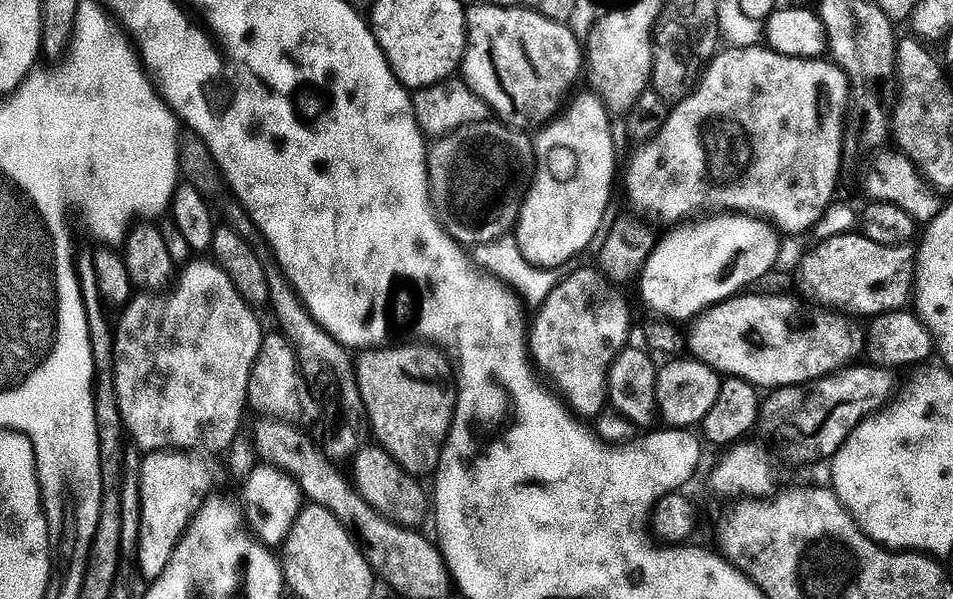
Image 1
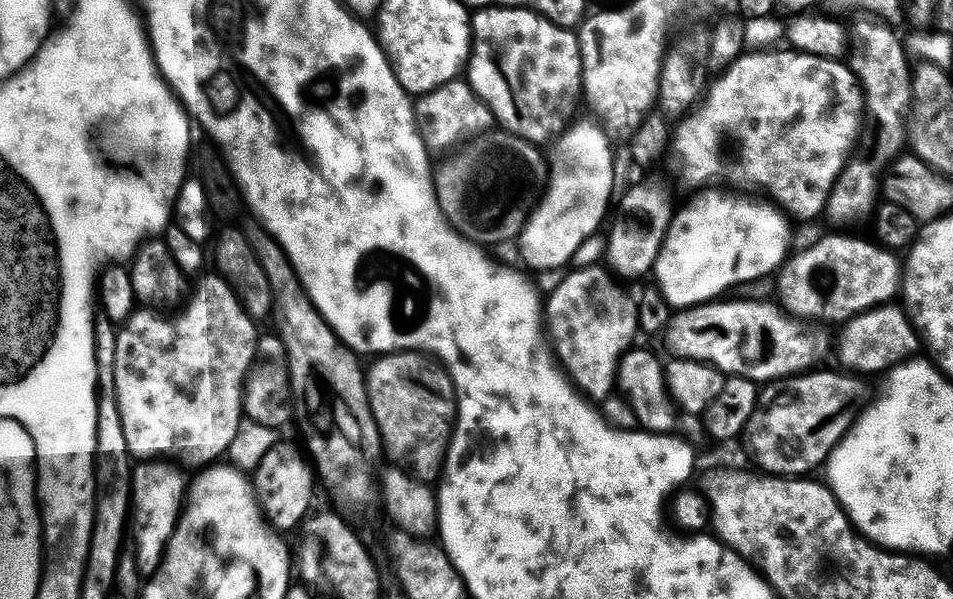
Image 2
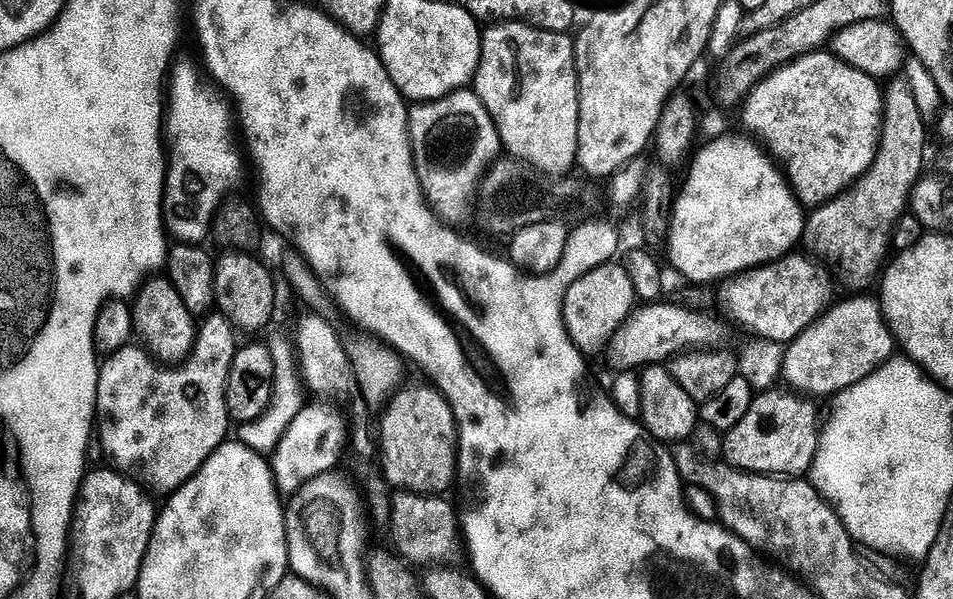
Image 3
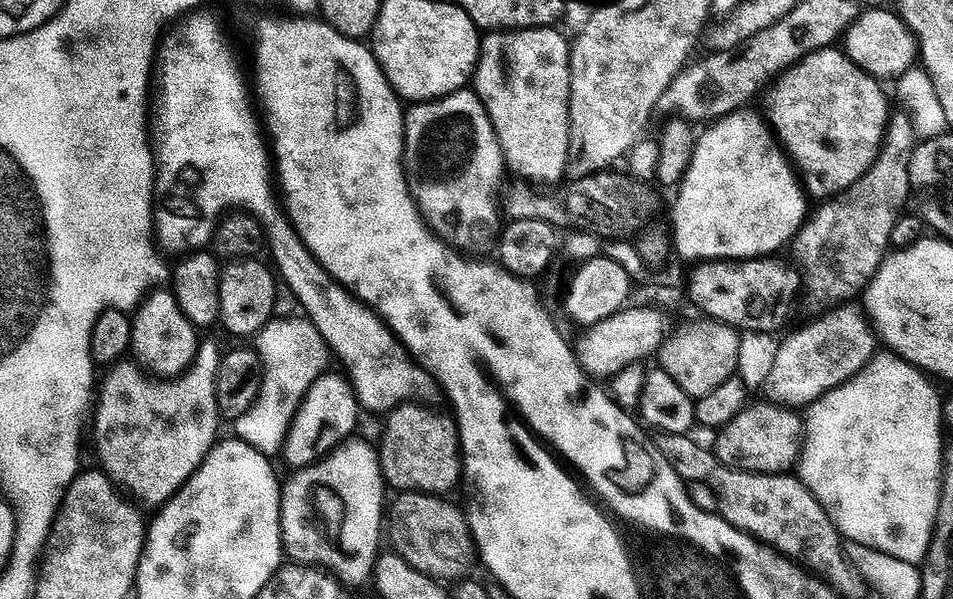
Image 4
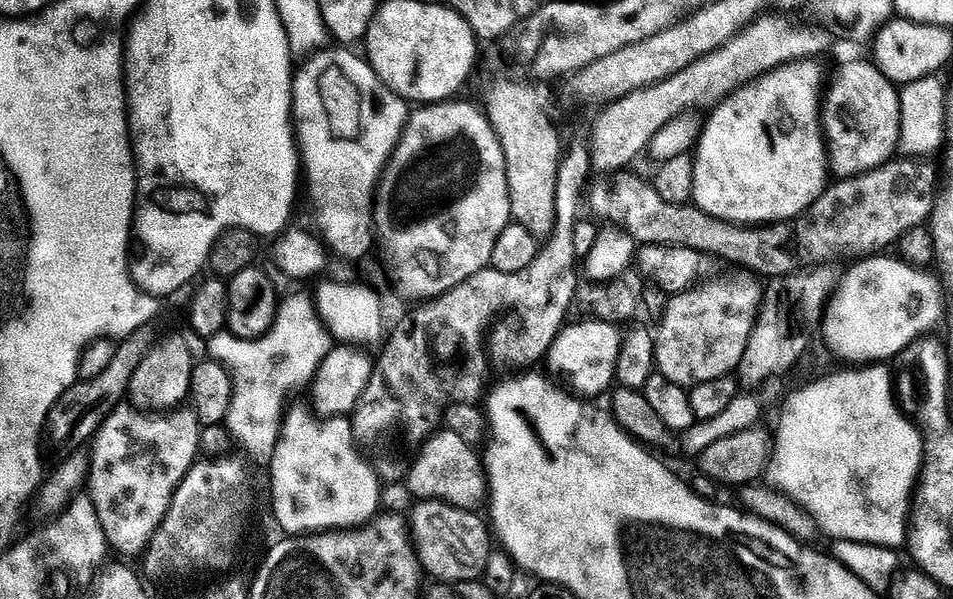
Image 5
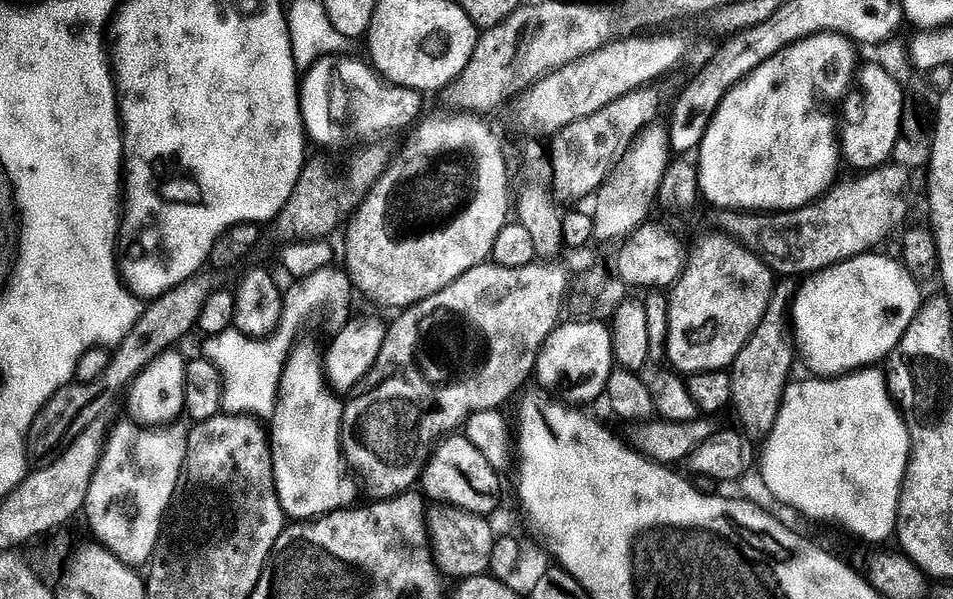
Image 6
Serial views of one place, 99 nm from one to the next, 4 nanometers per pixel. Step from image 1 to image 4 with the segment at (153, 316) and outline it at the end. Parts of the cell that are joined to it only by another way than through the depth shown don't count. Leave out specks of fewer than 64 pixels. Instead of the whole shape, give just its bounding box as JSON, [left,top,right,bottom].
[96,342,222,510]

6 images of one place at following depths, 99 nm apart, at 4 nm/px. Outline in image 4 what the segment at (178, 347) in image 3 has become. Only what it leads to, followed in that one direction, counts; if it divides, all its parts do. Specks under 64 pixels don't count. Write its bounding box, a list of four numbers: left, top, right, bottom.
[130,291,202,378]

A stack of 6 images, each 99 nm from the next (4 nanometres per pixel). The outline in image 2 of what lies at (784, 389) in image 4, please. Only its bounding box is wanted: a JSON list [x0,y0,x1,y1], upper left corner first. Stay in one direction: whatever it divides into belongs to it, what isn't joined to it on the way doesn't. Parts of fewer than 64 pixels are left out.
[838,305,922,374]

